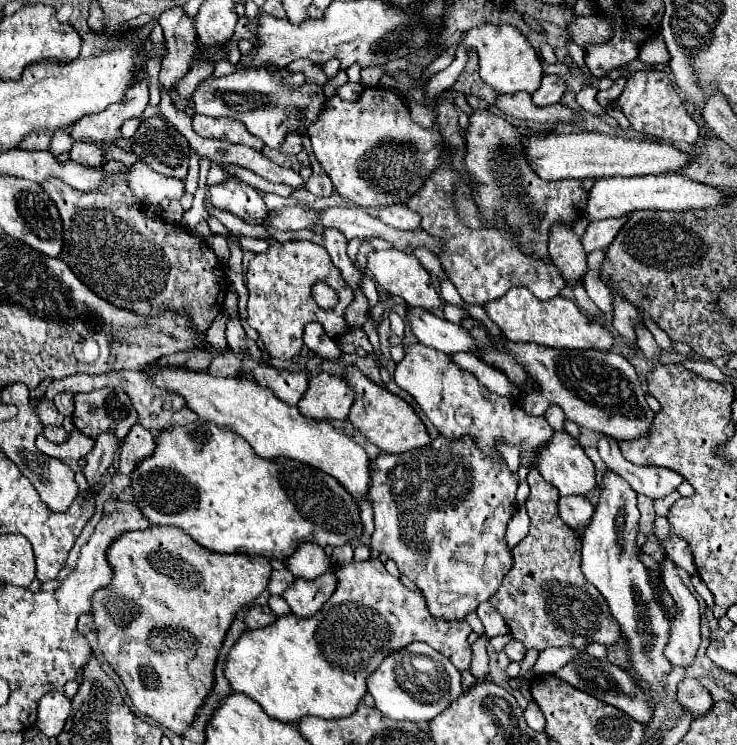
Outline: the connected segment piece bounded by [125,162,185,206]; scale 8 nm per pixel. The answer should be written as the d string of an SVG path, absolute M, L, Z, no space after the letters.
M137 162L135 166L131 166L125 172L125 176L127 176L129 186L135 190L135 194L145 204L151 204L151 206L161 204L163 198L165 200L173 200L173 198L179 200L185 192L185 184L181 180L157 174L145 162Z

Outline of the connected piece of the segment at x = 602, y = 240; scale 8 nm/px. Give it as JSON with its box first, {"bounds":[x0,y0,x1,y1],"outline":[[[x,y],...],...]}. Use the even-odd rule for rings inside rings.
{"bounds":[581,216,629,252],"outline":[[[621,216],[621,218],[607,218],[601,222],[591,222],[585,236],[581,238],[583,248],[587,252],[593,252],[597,248],[607,248],[609,242],[613,242],[613,238],[617,236],[617,232],[623,228],[623,224],[629,220],[629,216]]]}

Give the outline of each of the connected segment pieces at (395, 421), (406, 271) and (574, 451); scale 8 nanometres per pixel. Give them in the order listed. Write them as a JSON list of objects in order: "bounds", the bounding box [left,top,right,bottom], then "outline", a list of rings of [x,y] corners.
[{"bounds":[347,366,431,454],"outline":[[[347,366],[347,382],[355,390],[355,402],[353,402],[353,408],[351,408],[347,420],[367,440],[371,440],[379,450],[383,450],[387,454],[401,454],[401,452],[409,452],[409,450],[427,446],[431,442],[423,422],[419,420],[419,416],[413,412],[413,408],[403,398],[373,384],[369,378],[365,378],[357,370],[357,366]]]},{"bounds":[367,250,441,310],"outline":[[[373,250],[369,254],[367,270],[385,292],[403,298],[407,306],[423,308],[423,310],[435,310],[441,306],[441,296],[437,294],[429,272],[421,266],[421,262],[413,254],[405,254],[397,250]]]},{"bounds":[537,432,597,496],"outline":[[[555,432],[549,446],[545,446],[545,450],[541,450],[541,454],[537,454],[537,470],[541,472],[541,476],[547,482],[551,482],[561,492],[561,496],[571,496],[571,494],[587,496],[597,486],[593,462],[583,452],[579,440],[569,436],[567,432]]]}]

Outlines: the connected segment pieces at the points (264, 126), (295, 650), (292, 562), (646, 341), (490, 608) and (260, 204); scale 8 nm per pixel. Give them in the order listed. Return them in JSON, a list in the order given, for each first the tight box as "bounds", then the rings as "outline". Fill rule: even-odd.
[{"bounds":[191,68,327,150],"outline":[[[265,68],[237,70],[223,78],[203,80],[195,90],[195,94],[191,96],[191,100],[195,114],[227,116],[241,120],[253,136],[261,138],[269,148],[275,150],[283,144],[289,132],[301,134],[327,108],[327,98],[321,86],[309,80],[305,80],[301,86],[285,86],[283,76],[271,74]]]},{"bounds":[225,558,471,724],"outline":[[[369,558],[369,560],[365,560],[365,562],[351,562],[349,566],[337,568],[335,572],[337,572],[337,576],[339,576],[339,586],[337,586],[335,594],[325,602],[325,606],[323,606],[315,616],[311,616],[311,618],[299,618],[299,616],[295,616],[295,614],[287,614],[287,616],[277,618],[277,622],[275,622],[273,626],[265,626],[265,628],[257,628],[257,630],[247,630],[247,632],[237,640],[237,644],[235,644],[235,646],[231,648],[231,652],[229,652],[229,660],[227,660],[227,668],[225,668],[225,676],[227,676],[227,680],[231,682],[231,688],[233,688],[235,692],[247,694],[247,696],[253,698],[255,702],[259,702],[261,708],[263,708],[269,716],[273,716],[273,718],[277,718],[277,720],[283,720],[283,722],[289,722],[289,724],[295,724],[295,722],[299,722],[303,716],[319,716],[319,718],[345,718],[345,716],[351,716],[351,714],[357,710],[361,698],[367,694],[367,678],[381,666],[381,662],[383,662],[391,652],[397,652],[397,650],[401,650],[403,646],[407,646],[407,644],[411,644],[411,642],[417,642],[417,640],[427,642],[429,646],[433,646],[435,650],[439,650],[441,654],[445,654],[461,672],[463,672],[463,670],[469,670],[469,666],[471,666],[471,646],[469,646],[469,640],[467,640],[467,638],[469,638],[469,634],[471,634],[471,626],[469,626],[465,620],[447,622],[447,620],[441,620],[441,618],[433,618],[433,616],[429,614],[427,606],[425,606],[423,594],[421,594],[419,590],[413,592],[413,590],[405,588],[405,586],[401,584],[401,580],[397,580],[395,576],[391,576],[391,574],[387,572],[385,564],[383,564],[379,558]]]},{"bounds":[285,542,331,580],"outline":[[[305,542],[299,546],[299,550],[293,556],[285,560],[285,566],[287,570],[293,572],[295,578],[313,580],[331,568],[331,560],[325,556],[321,546]]]},{"bounds":[635,324,659,356],"outline":[[[635,324],[635,332],[637,332],[637,338],[639,338],[637,344],[639,344],[639,348],[645,352],[645,356],[655,356],[657,350],[659,350],[659,346],[655,344],[651,332],[649,332],[643,324]]]},{"bounds":[477,602,509,638],"outline":[[[483,602],[483,604],[477,608],[477,614],[479,614],[479,618],[481,618],[483,626],[485,626],[485,634],[487,634],[489,638],[501,636],[501,634],[505,634],[505,632],[509,630],[507,624],[505,624],[505,620],[503,620],[503,616],[495,610],[495,606],[493,606],[491,602]]]},{"bounds":[209,180,269,226],"outline":[[[225,180],[217,186],[209,186],[211,204],[239,216],[249,226],[263,226],[269,208],[255,188],[241,180]]]}]

